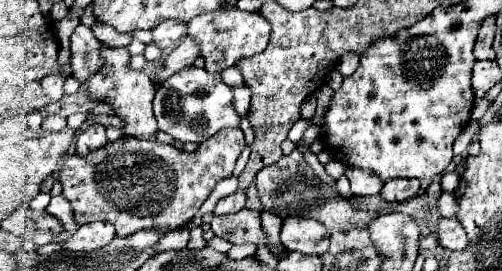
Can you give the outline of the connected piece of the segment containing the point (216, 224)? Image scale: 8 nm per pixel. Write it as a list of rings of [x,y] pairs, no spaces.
[[[241,210],[237,214],[215,216],[209,224],[215,236],[227,238],[231,244],[251,242],[255,246],[267,246],[267,234],[261,228],[261,214],[257,210]]]

